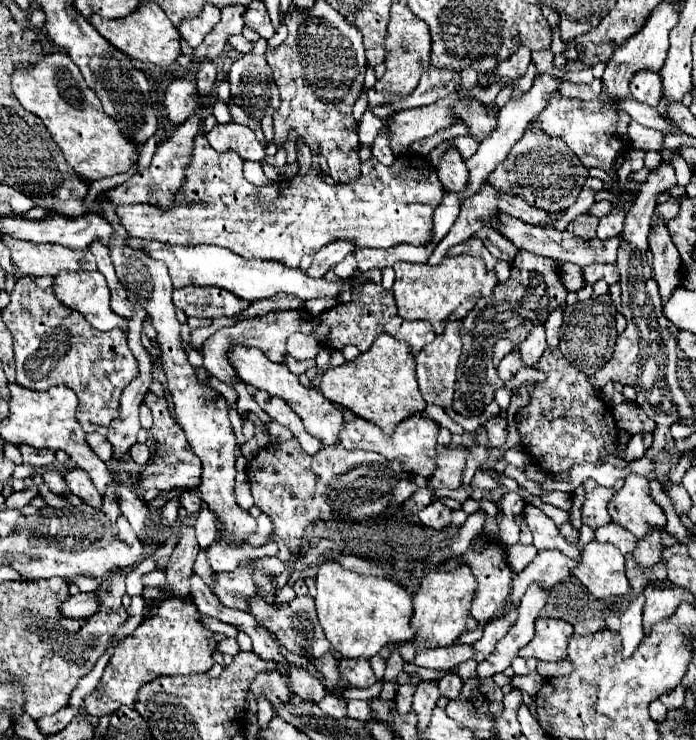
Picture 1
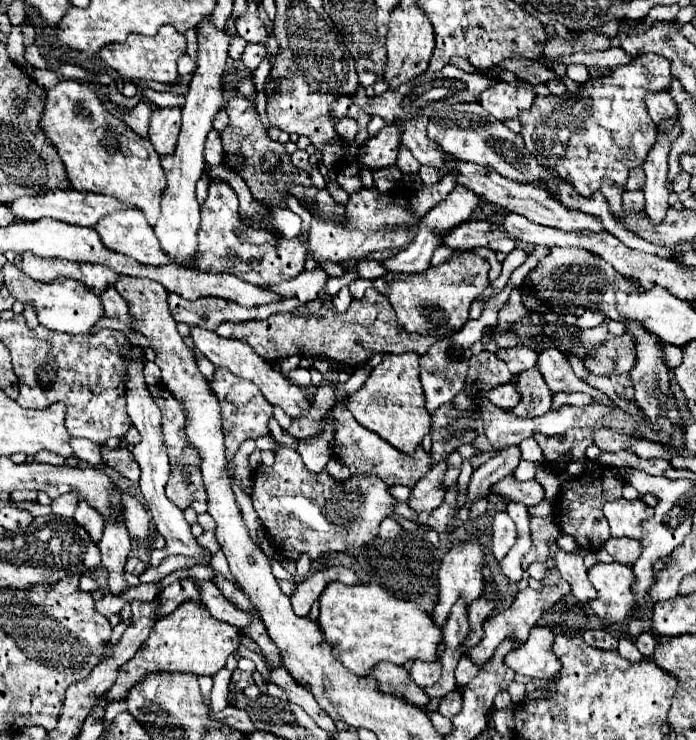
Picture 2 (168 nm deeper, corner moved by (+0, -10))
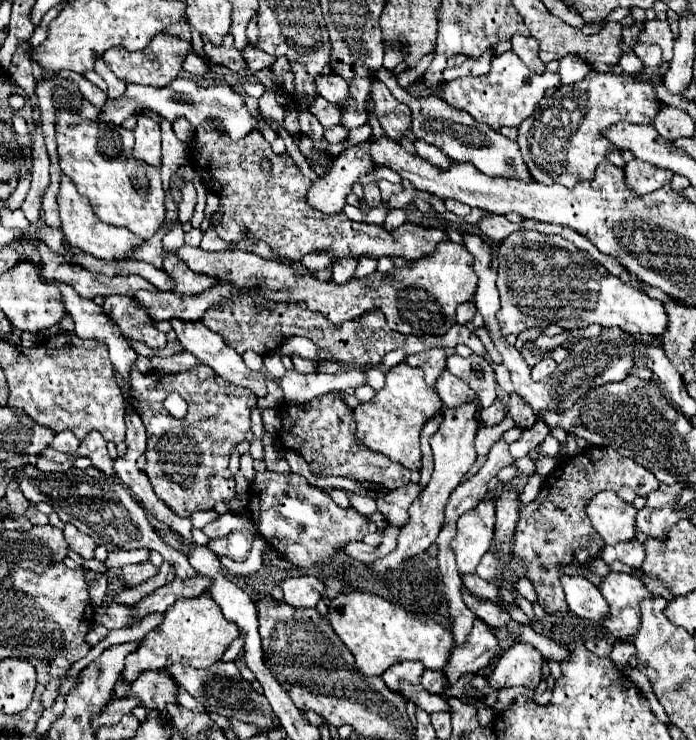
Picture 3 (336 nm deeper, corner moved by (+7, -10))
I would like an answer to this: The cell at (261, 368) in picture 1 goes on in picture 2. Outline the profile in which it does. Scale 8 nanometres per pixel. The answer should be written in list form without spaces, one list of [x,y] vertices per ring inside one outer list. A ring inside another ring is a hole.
[[[190,328],[190,336],[194,340],[194,346],[196,350],[202,352],[202,356],[206,356],[216,368],[226,368],[230,370],[232,374],[236,374],[238,378],[244,378],[244,380],[250,380],[254,382],[260,392],[264,394],[264,398],[272,404],[272,406],[280,406],[292,420],[300,418],[302,414],[310,412],[312,408],[312,402],[308,396],[304,396],[304,390],[296,384],[292,384],[286,376],[282,376],[280,372],[276,372],[272,368],[272,364],[264,362],[260,356],[256,356],[256,352],[246,344],[246,342],[240,342],[240,340],[226,340],[226,338],[220,338],[216,332],[212,330],[206,330],[206,328]]]

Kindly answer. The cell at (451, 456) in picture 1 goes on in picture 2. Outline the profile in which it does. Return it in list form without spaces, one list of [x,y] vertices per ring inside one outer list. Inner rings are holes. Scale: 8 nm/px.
[[[438,462],[424,478],[420,478],[420,482],[412,488],[412,496],[408,502],[410,508],[414,508],[416,512],[432,512],[444,502],[446,492],[442,478],[446,470],[448,470],[446,462]]]

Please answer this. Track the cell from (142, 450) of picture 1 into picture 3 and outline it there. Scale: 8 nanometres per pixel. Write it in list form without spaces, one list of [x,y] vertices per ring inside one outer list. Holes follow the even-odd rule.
[[[93,430],[93,432],[89,432],[85,436],[85,440],[81,440],[79,450],[73,454],[73,458],[79,458],[79,456],[87,456],[101,474],[105,474],[105,476],[113,476],[115,474],[113,460],[107,454],[107,442],[103,440],[101,432]]]

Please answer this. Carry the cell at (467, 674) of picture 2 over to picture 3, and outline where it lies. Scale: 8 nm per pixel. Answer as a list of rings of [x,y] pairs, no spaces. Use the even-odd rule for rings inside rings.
[[[425,670],[423,676],[421,676],[421,686],[427,690],[427,692],[435,692],[435,694],[441,694],[443,688],[445,688],[445,676],[441,672],[433,672],[433,670]]]

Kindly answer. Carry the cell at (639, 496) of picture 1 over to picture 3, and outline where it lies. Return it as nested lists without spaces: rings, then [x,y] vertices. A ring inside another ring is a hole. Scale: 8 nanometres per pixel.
[[[599,492],[587,502],[587,516],[605,544],[629,542],[635,538],[637,510],[623,502],[615,492]]]

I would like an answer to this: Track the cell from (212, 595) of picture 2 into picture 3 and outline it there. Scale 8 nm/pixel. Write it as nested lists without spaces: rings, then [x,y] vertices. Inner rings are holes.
[[[27,466],[15,478],[19,480],[23,494],[31,502],[51,504],[63,522],[77,526],[77,530],[81,530],[83,534],[89,534],[97,546],[107,546],[107,552],[133,550],[133,548],[147,546],[151,550],[157,550],[167,562],[171,562],[175,566],[177,578],[191,578],[197,574],[185,554],[171,548],[157,536],[157,532],[153,530],[153,526],[147,520],[143,506],[137,504],[137,500],[131,496],[131,492],[127,488],[123,488],[119,482],[115,482],[113,478],[105,478],[97,468],[93,468],[93,466],[89,466],[85,470],[71,468],[65,474],[45,474],[33,466]]]

